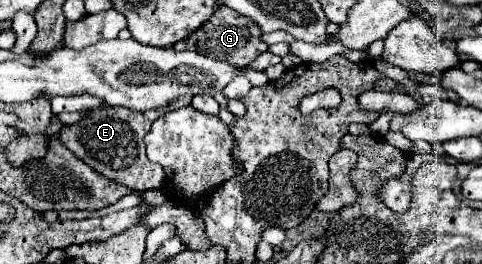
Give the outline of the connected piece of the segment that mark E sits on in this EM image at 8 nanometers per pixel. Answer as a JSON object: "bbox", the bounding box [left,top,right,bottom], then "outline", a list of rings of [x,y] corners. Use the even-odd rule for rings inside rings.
{"bbox":[59,96,192,191],"outline":[[[181,96],[168,107],[161,109],[149,109],[149,111],[131,111],[125,107],[109,107],[101,105],[97,109],[91,109],[89,115],[75,125],[67,125],[59,131],[61,143],[81,161],[91,165],[97,173],[125,185],[133,187],[133,191],[147,191],[147,189],[159,189],[165,181],[165,171],[161,165],[153,165],[145,155],[143,137],[149,131],[151,123],[165,115],[169,110],[179,109],[191,104],[192,96]]]}

